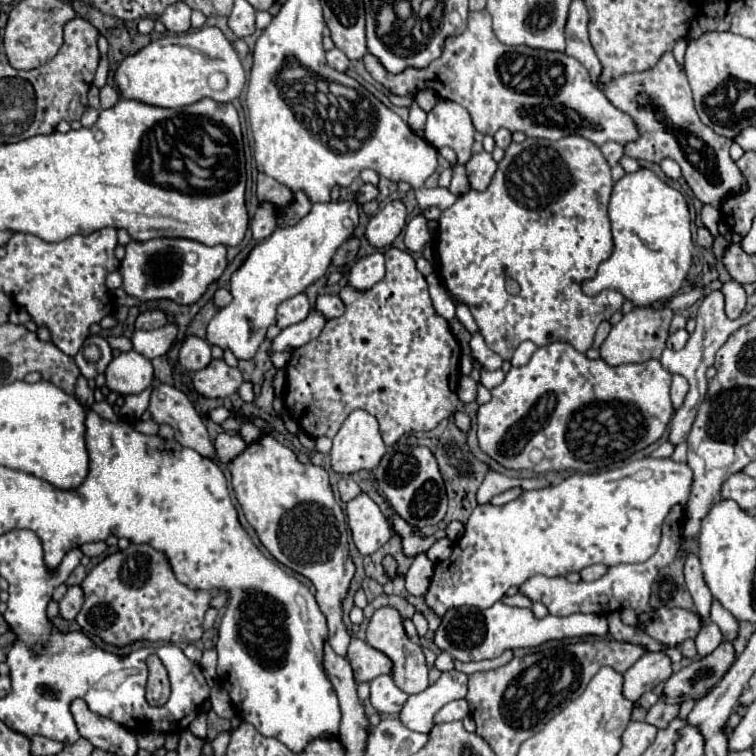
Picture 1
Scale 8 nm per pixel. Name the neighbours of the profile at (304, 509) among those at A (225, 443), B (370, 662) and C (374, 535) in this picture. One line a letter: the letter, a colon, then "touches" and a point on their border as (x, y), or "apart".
A: touches (237, 455)
B: touches (349, 646)
C: touches (346, 522)

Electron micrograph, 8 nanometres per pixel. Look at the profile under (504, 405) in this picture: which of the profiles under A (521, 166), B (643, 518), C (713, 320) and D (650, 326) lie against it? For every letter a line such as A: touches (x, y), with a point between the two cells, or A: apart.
A: touches (565, 341)
B: touches (600, 470)
C: touches (665, 367)
D: touches (626, 363)

